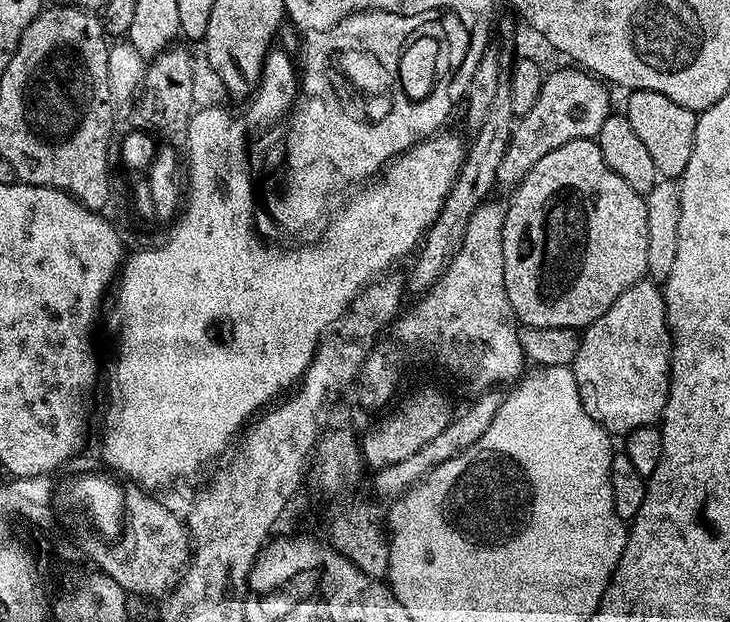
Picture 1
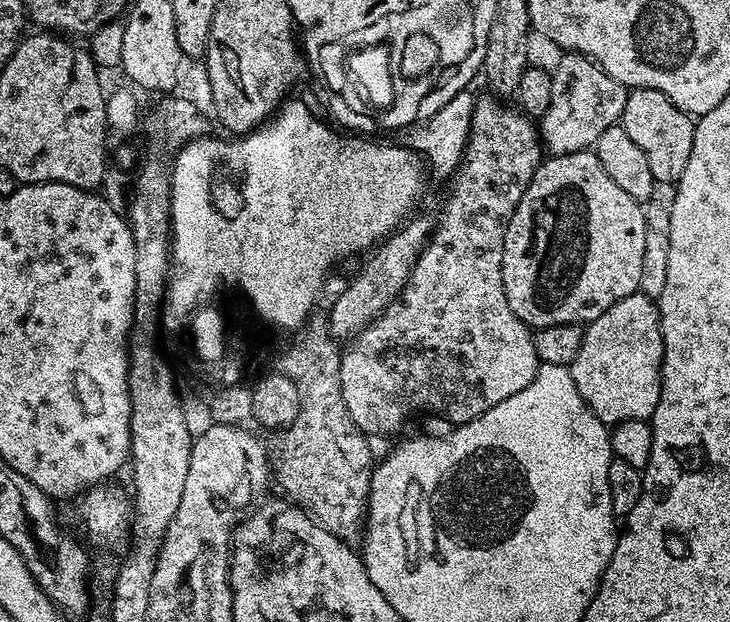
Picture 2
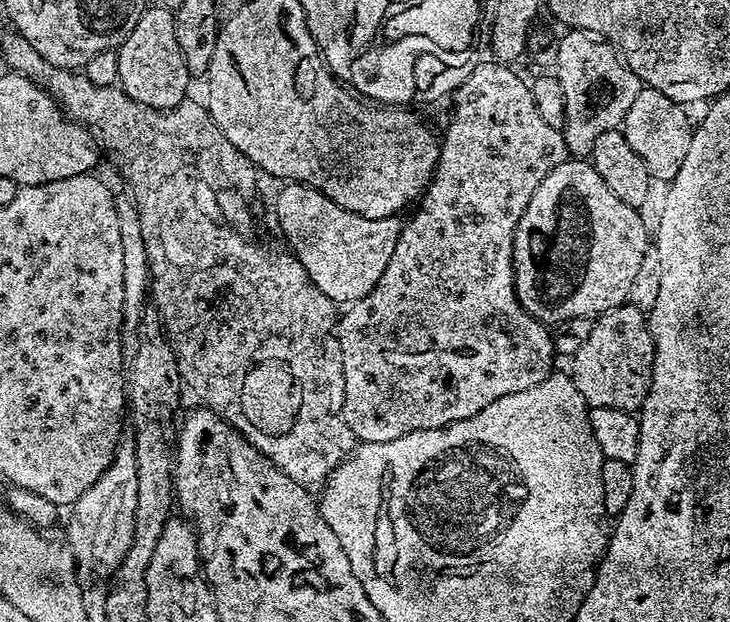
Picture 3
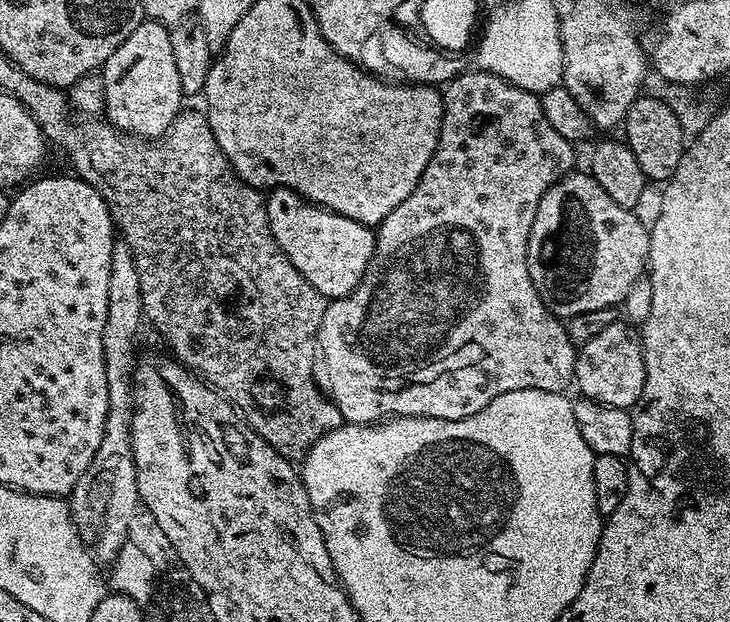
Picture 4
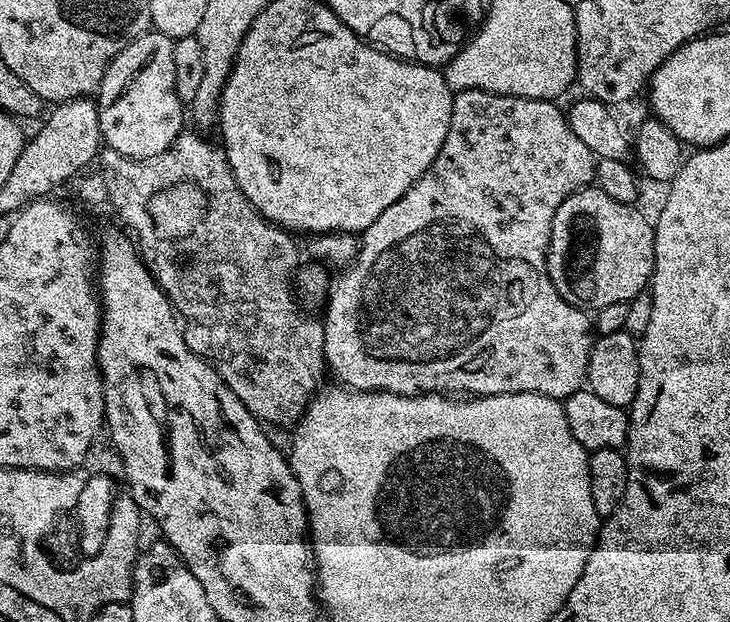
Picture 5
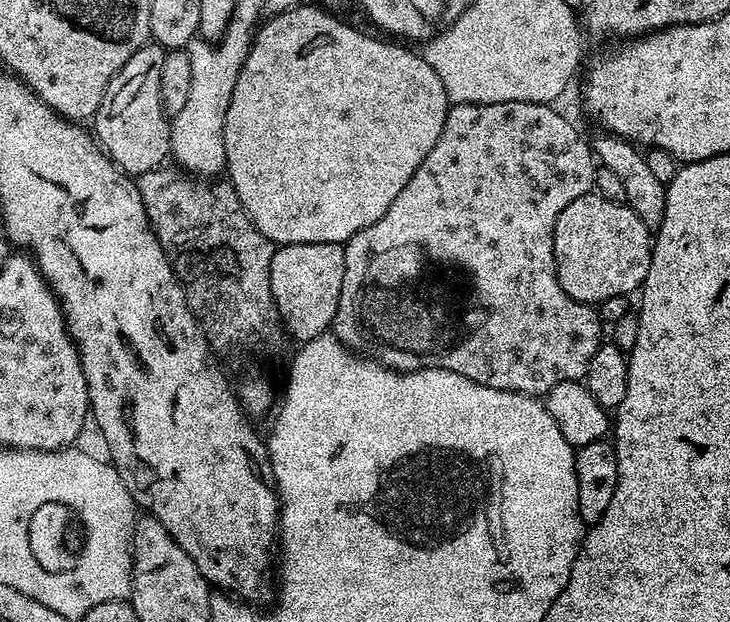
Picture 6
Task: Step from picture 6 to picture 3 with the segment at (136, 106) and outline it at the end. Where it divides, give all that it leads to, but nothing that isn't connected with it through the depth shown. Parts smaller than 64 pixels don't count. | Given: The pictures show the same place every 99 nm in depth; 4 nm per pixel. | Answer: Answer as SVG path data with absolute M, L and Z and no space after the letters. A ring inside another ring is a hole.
M145 7L144 13L140 15L134 26L134 30L130 30L128 37L120 44L116 57L118 58L118 87L130 98L134 98L134 102L142 102L142 106L163 110L178 106L189 95L190 74L186 70L182 50L178 50L178 38L174 38L173 9Z

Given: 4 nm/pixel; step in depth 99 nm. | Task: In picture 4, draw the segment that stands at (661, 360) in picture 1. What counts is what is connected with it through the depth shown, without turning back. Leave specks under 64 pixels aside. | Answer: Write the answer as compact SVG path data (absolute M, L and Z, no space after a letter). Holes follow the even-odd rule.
M627 322L611 324L595 338L590 338L590 342L579 345L574 384L580 387L579 395L583 399L630 410L638 402L645 382L644 341L633 325Z

